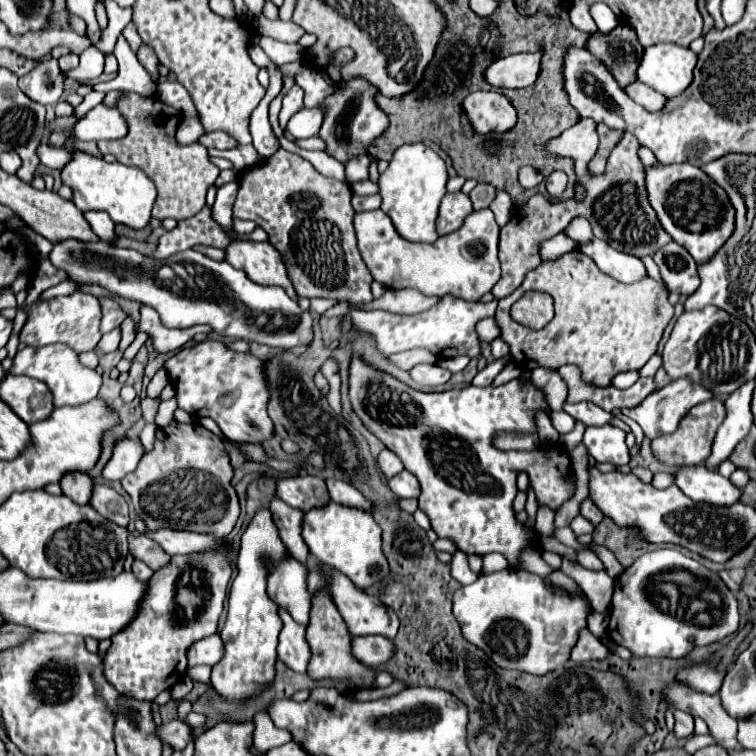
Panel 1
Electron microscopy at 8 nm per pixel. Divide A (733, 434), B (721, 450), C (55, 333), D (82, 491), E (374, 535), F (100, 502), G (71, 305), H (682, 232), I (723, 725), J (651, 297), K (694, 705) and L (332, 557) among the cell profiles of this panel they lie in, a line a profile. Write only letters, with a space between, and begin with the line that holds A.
A B
C G
D
E L
F
H
I K
J

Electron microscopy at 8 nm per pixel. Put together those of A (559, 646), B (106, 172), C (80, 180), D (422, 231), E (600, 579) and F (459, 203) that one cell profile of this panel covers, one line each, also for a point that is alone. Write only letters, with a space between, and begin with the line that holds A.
A
B C
D
E
F

